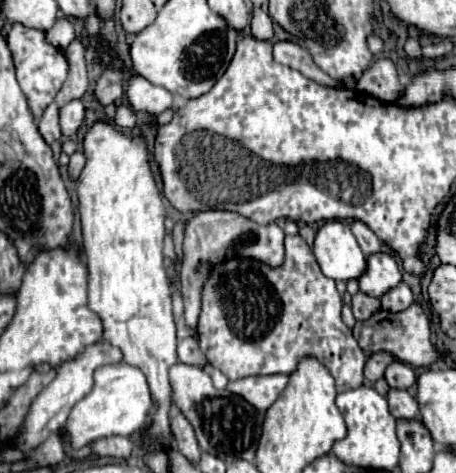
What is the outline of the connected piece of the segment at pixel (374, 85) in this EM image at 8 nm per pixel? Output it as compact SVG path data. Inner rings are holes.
M384 57L378 59L372 67L368 67L366 73L362 73L362 77L358 79L358 91L364 91L380 101L392 103L402 95L404 85L398 81L394 63Z

